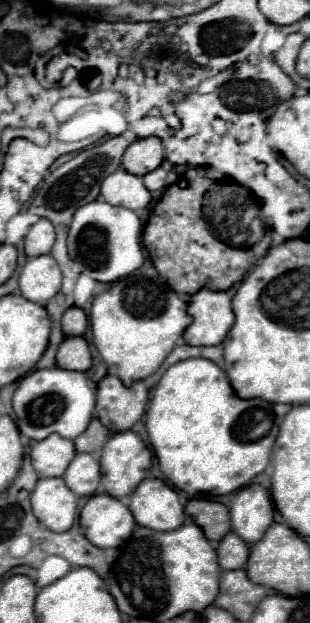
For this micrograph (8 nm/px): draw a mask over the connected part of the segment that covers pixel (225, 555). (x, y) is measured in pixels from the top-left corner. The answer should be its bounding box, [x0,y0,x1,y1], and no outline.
[217,532,249,570]

